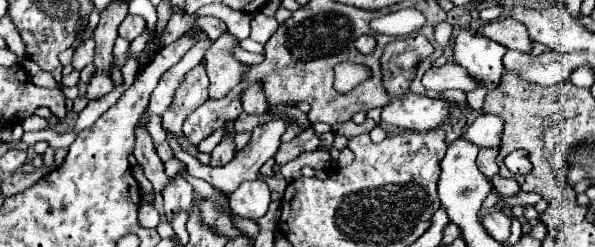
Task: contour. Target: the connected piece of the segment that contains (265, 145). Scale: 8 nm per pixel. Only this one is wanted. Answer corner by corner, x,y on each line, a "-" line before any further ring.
273,119
273,121
269,121
269,123
263,123
263,125
255,127
255,129
253,129
253,135
251,135
251,141
249,141
249,143
247,143
247,145
245,145
237,155
235,155
235,159
233,159
231,163
227,163
227,165
223,165
223,167
203,165
197,157
193,157
193,155
181,151
181,145
179,145
176,139
172,139
174,136
171,133
166,133
166,139
169,141
169,145
171,145
175,157
187,163
187,171
189,171
189,175
193,175
193,177
201,177
201,179
207,179
215,189
219,189
221,193
229,195
229,193
233,193
233,191
235,191
243,181
257,179
259,167
261,167
269,157
273,157
273,155
277,153
279,145
281,145
281,135
283,135
283,133
285,133
285,121
283,121
283,119

